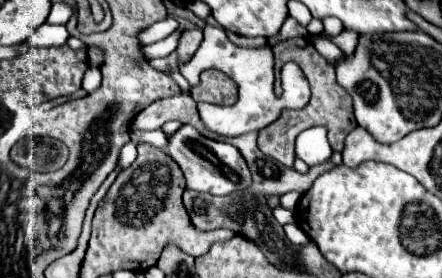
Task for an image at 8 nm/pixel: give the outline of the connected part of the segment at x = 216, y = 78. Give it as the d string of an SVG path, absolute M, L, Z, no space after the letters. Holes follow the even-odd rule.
M206 71L202 75L200 85L192 87L192 99L194 101L208 101L216 105L232 105L238 97L236 85L230 77L226 77L220 71ZM206 97L218 97L218 99L206 99Z

